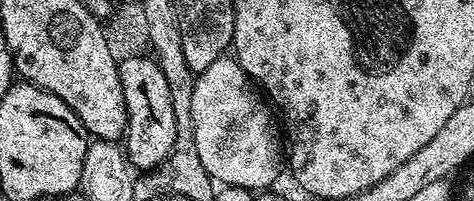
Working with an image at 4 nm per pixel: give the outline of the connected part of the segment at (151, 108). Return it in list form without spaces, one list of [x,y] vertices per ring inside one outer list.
[[[135,55],[122,58],[118,64],[122,95],[128,116],[126,134],[128,164],[136,171],[154,169],[172,154],[172,148],[176,142],[176,120],[174,119],[174,103],[170,103],[170,86],[166,83],[166,75],[162,75],[159,62],[151,56]]]

